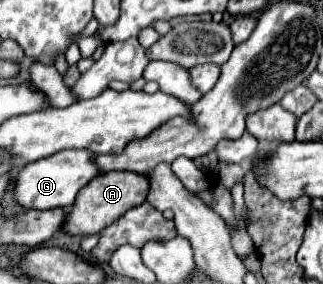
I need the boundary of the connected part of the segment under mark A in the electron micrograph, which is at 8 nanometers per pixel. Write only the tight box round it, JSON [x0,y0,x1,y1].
[64,171,150,235]

